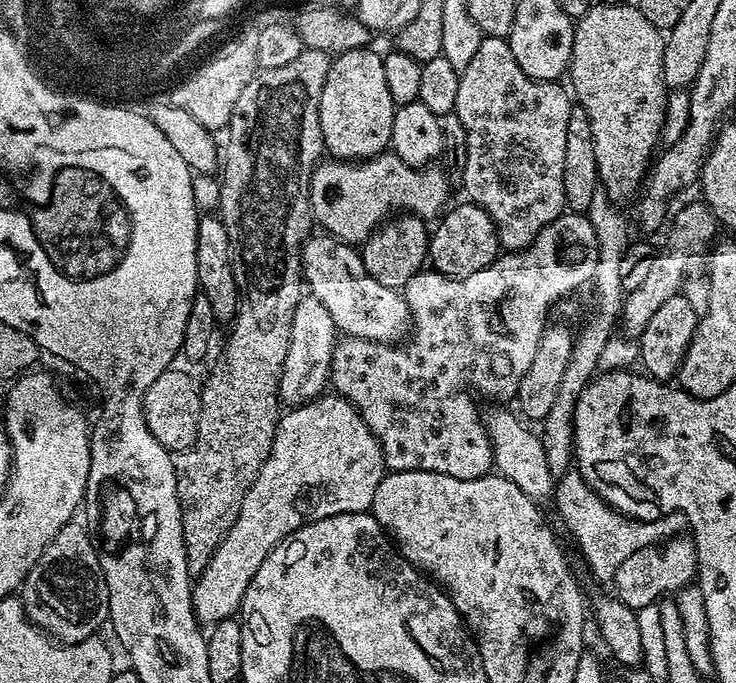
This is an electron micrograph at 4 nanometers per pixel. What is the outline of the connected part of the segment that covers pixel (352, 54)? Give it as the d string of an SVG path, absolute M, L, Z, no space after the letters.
M372 46L346 50L332 60L320 99L322 138L329 157L349 162L371 160L391 145L398 105L390 98L390 89L386 87L383 61L383 55L376 53Z

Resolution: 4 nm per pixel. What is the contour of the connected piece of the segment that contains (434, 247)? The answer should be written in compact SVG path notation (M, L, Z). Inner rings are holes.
M463 202L457 208L449 207L439 217L437 228L433 227L428 241L428 260L431 267L441 276L469 276L478 274L486 266L490 266L501 255L498 234L490 214L471 202Z

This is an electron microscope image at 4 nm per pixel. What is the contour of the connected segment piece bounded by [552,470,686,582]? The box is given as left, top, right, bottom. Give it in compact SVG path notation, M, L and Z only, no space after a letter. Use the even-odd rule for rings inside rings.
M569 470L557 479L553 487L552 504L556 506L565 528L578 544L591 572L605 582L611 581L618 566L626 562L630 555L679 535L686 526L683 513L665 513L656 521L641 522L614 511L576 470Z

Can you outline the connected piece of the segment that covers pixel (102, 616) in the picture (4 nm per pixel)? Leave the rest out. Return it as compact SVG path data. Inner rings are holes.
M83 523L62 526L18 589L29 622L62 644L93 639L108 620L108 587L91 531Z

